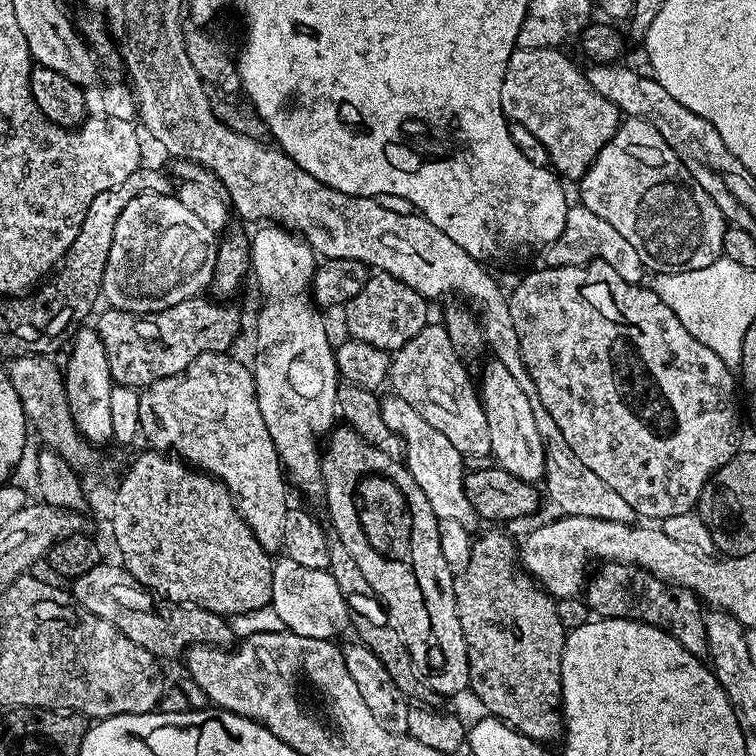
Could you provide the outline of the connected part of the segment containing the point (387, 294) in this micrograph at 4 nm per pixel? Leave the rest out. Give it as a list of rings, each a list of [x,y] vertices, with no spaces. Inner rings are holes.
[[[376,272],[369,275],[366,286],[362,286],[362,290],[358,290],[358,294],[343,305],[342,313],[344,324],[348,327],[347,335],[351,339],[370,342],[370,346],[378,346],[382,351],[394,354],[429,323],[428,308],[429,301],[418,294],[418,290],[406,286],[406,282],[390,274]]]

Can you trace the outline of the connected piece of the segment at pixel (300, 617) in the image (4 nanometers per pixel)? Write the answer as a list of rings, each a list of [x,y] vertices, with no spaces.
[[[287,558],[277,559],[272,565],[271,605],[282,618],[287,631],[306,638],[332,640],[350,624],[345,594],[338,588],[329,570],[310,570]]]

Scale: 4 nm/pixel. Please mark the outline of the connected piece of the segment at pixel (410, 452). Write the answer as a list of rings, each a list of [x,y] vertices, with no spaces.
[[[388,394],[388,397],[385,395],[381,399],[380,405],[382,418],[386,418],[386,426],[390,426],[390,430],[402,444],[404,440],[403,455],[406,457],[408,469],[410,474],[414,474],[414,482],[418,482],[422,494],[426,494],[430,510],[434,510],[440,521],[454,518],[454,522],[462,522],[462,526],[469,530],[475,529],[478,517],[474,506],[470,506],[464,489],[465,457],[446,439],[446,434],[438,434],[438,430],[434,430],[434,426],[430,426],[430,422],[426,422],[426,418],[422,418],[422,414],[418,414],[418,410],[410,406],[410,402],[395,394]]]

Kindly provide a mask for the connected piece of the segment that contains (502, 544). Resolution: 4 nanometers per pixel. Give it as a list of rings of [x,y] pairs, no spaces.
[[[492,526],[489,532],[484,532],[481,536],[477,535],[472,542],[472,553],[470,562],[466,570],[455,573],[452,585],[454,586],[454,598],[456,599],[456,609],[458,610],[458,622],[462,622],[462,634],[466,638],[466,650],[468,651],[468,665],[470,666],[470,682],[468,687],[471,695],[476,695],[480,699],[480,704],[485,709],[487,715],[495,716],[497,720],[508,724],[518,734],[526,734],[526,738],[539,740],[541,744],[551,745],[552,740],[559,741],[564,735],[564,709],[562,707],[562,654],[564,653],[564,638],[566,627],[560,621],[560,612],[556,609],[557,601],[549,596],[527,572],[518,570],[518,552],[514,547],[514,540],[504,532],[499,532],[499,527]]]

